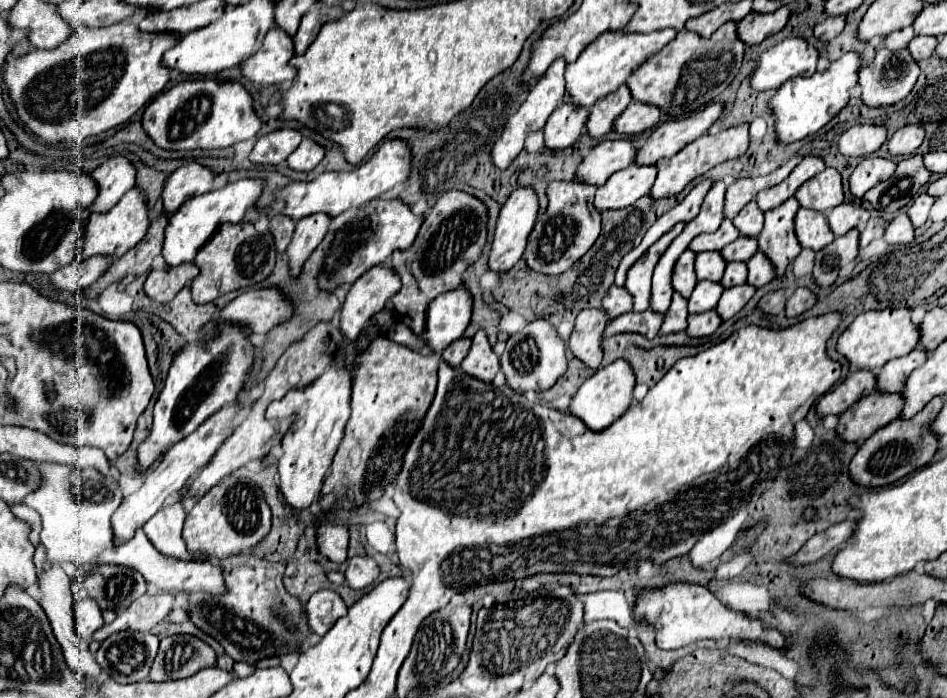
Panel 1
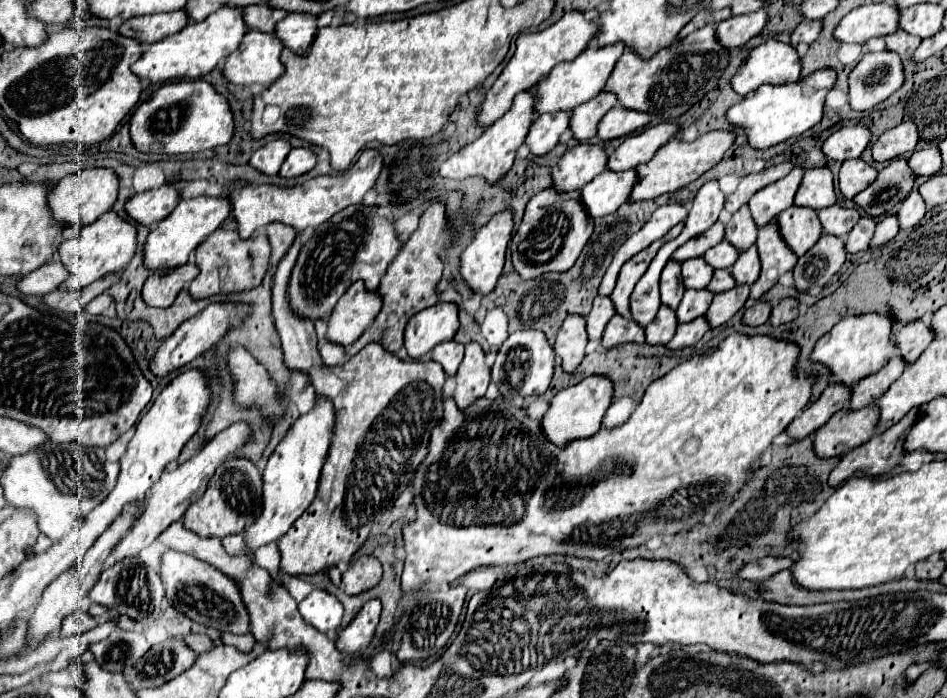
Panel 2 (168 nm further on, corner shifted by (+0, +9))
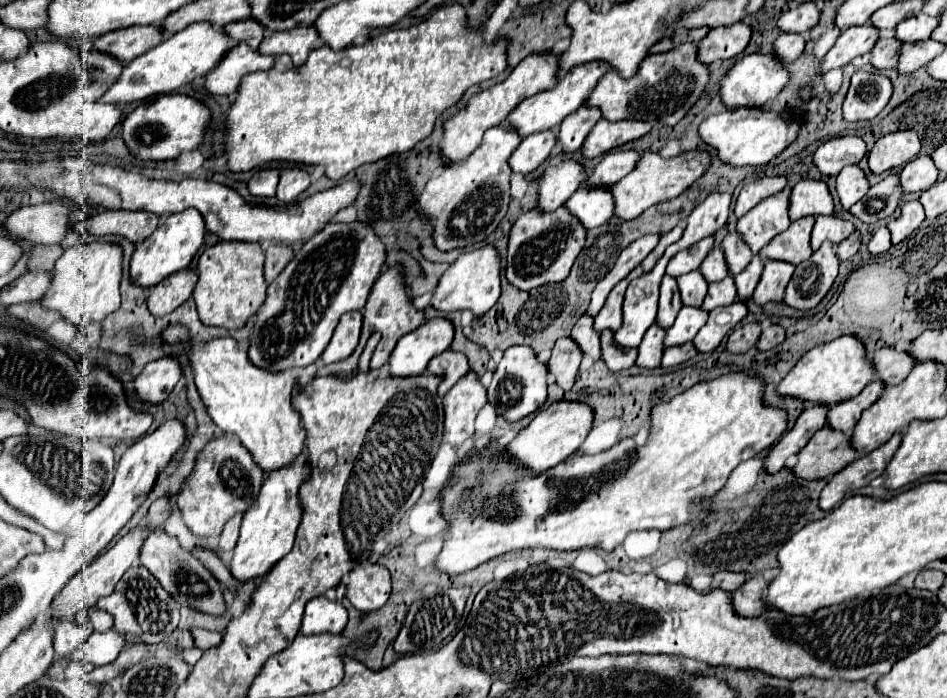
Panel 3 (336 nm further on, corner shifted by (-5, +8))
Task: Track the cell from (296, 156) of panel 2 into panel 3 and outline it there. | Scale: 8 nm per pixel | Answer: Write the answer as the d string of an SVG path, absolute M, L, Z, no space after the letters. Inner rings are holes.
M285 168L277 186L277 198L281 202L293 202L311 184L311 174L305 168Z

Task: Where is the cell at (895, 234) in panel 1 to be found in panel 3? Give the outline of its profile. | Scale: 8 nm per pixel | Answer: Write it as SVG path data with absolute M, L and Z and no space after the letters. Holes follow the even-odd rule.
M879 228L875 234L873 234L873 238L871 238L871 242L869 242L869 252L871 254L883 254L883 252L887 252L889 248L891 248L891 234L889 234L889 228Z

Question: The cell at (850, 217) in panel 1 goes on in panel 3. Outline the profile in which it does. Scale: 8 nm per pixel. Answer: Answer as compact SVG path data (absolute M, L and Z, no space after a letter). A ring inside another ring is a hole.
M817 216L813 234L811 234L811 248L817 250L825 240L831 240L833 244L843 242L849 234L853 234L855 226L849 220L841 220L837 216Z

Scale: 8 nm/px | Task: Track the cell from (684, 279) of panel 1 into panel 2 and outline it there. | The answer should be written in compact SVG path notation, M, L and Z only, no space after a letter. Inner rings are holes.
M670 261L660 277L660 299L662 305L668 305L670 309L676 309L680 299L684 295L684 285L680 277L680 263Z

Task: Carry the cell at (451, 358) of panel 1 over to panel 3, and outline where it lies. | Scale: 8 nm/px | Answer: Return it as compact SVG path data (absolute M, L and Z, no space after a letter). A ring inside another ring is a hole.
M445 350L443 354L435 356L429 362L429 372L433 374L441 374L445 376L445 380L439 386L439 394L443 396L449 388L455 386L455 382L469 370L469 362L465 358L463 352L453 352L453 350Z

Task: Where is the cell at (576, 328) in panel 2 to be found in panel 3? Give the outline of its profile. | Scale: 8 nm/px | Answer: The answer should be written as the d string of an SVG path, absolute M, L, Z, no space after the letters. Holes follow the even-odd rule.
M571 336L557 340L547 366L549 366L549 372L555 374L557 384L563 390L571 390L571 386L575 384L581 358L583 358L583 350Z

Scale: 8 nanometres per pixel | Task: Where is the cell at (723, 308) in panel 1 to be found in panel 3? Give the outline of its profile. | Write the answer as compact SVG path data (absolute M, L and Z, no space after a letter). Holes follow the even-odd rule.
M735 300L729 306L721 306L709 312L707 324L697 332L693 344L699 352L711 352L719 346L725 334L729 334L741 318L747 314L747 304L743 300Z

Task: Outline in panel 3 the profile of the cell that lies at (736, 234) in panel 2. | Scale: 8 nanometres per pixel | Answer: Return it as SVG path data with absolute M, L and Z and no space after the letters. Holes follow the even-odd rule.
M729 232L723 240L723 252L725 252L725 258L729 262L729 272L731 276L733 274L739 274L753 258L753 252L749 250L749 244L741 238L741 234L735 232Z

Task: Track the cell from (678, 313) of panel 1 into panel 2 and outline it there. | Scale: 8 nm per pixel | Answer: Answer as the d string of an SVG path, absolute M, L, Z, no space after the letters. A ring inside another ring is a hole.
M662 305L656 319L644 329L646 343L648 345L666 345L674 337L676 327L678 327L678 323L676 323L674 311L668 309L666 305Z

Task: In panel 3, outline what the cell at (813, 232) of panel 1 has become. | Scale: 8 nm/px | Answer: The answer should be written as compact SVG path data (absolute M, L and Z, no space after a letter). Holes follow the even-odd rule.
M809 216L809 218L799 218L795 222L791 222L791 226L777 234L761 252L759 256L763 260L785 260L785 262L791 262L791 264L799 264L799 262L805 262L813 250L811 250L811 244L809 244L809 238L811 238L811 230L813 230L813 222L815 222L815 216Z

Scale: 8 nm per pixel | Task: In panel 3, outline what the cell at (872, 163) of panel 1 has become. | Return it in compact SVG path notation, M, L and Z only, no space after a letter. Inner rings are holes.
M849 164L837 174L837 194L845 210L849 210L857 200L861 200L869 192L869 188L871 184L857 164Z

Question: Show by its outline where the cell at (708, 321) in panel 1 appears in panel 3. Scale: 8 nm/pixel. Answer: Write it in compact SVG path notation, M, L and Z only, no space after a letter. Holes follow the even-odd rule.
M685 342L681 346L671 346L671 348L665 350L661 366L677 366L677 364L683 364L689 358L693 358L695 354L697 354L697 348L695 348L693 342Z

